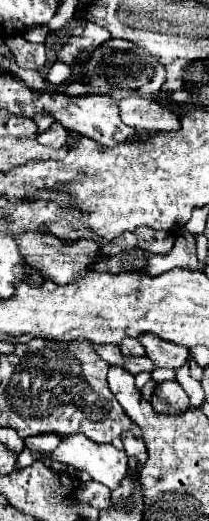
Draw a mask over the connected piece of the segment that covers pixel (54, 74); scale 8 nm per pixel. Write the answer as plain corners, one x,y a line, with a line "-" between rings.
54,61
48,69
46,80
53,85
60,86
66,82
70,82
71,77
71,67
66,66
60,61

